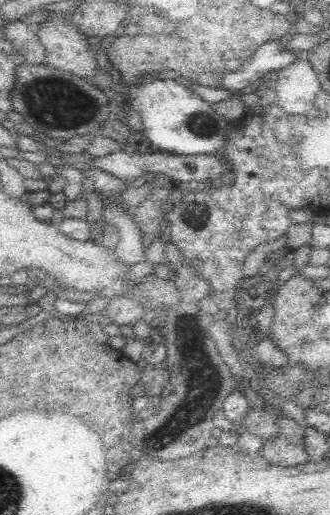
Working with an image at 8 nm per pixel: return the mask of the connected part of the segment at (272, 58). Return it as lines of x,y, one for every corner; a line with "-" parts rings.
287,39
268,41
247,57
237,71
225,73
220,87
232,90
238,95
245,87
255,83
256,79
263,79
269,72
288,67
302,57
301,53
289,50

